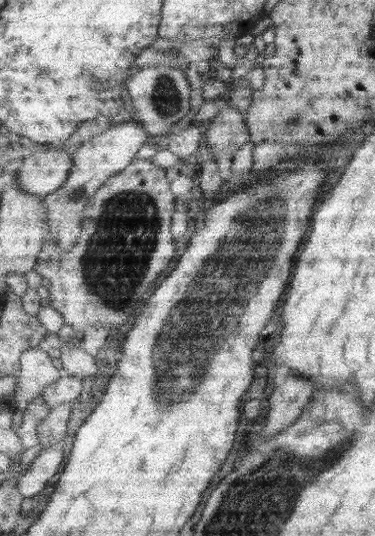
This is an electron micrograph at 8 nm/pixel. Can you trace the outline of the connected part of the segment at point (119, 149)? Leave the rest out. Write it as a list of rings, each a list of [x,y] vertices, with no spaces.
[[[134,119],[128,122],[120,122],[118,125],[113,125],[108,132],[104,132],[92,138],[89,143],[82,146],[73,155],[76,162],[72,168],[68,181],[58,191],[56,191],[56,193],[47,195],[43,199],[44,203],[47,205],[50,216],[50,225],[52,230],[51,235],[53,236],[53,239],[59,243],[59,246],[64,252],[74,250],[79,244],[79,239],[81,239],[83,232],[82,229],[87,208],[86,205],[88,205],[89,201],[91,201],[91,199],[104,187],[104,185],[107,184],[107,181],[111,179],[111,177],[123,172],[131,163],[134,163],[134,160],[138,157],[138,153],[140,153],[140,149],[152,140],[152,136],[148,134],[144,125]]]

